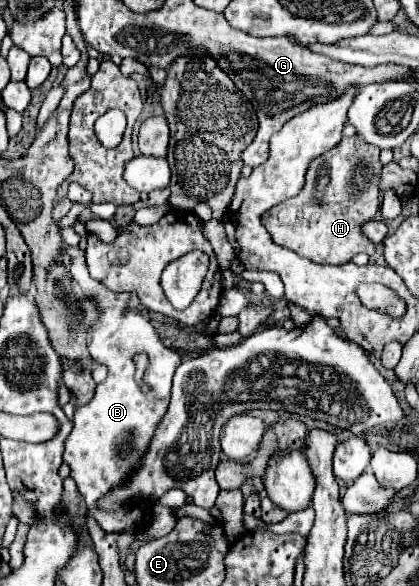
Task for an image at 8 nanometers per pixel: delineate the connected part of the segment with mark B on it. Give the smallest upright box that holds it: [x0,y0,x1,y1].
[64,245,182,549]

